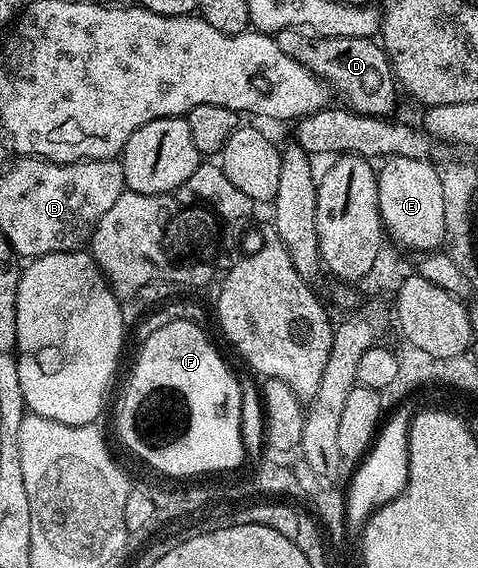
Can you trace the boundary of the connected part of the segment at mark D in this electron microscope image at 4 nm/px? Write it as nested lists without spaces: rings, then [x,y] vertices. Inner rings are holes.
[[[283,30],[280,34],[274,35],[274,40],[277,48],[281,48],[281,52],[285,52],[293,60],[297,60],[305,68],[309,68],[317,77],[322,78],[334,93],[336,90],[340,100],[343,101],[340,103],[352,113],[374,118],[394,115],[397,83],[391,72],[391,63],[387,52],[375,38],[312,38],[305,36],[302,30]]]

